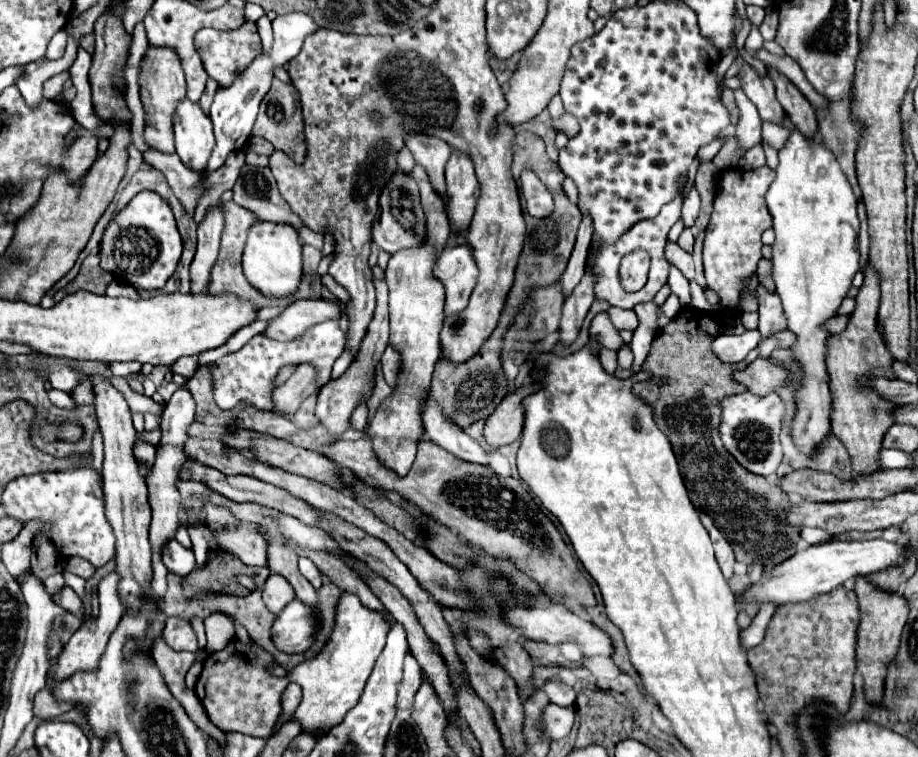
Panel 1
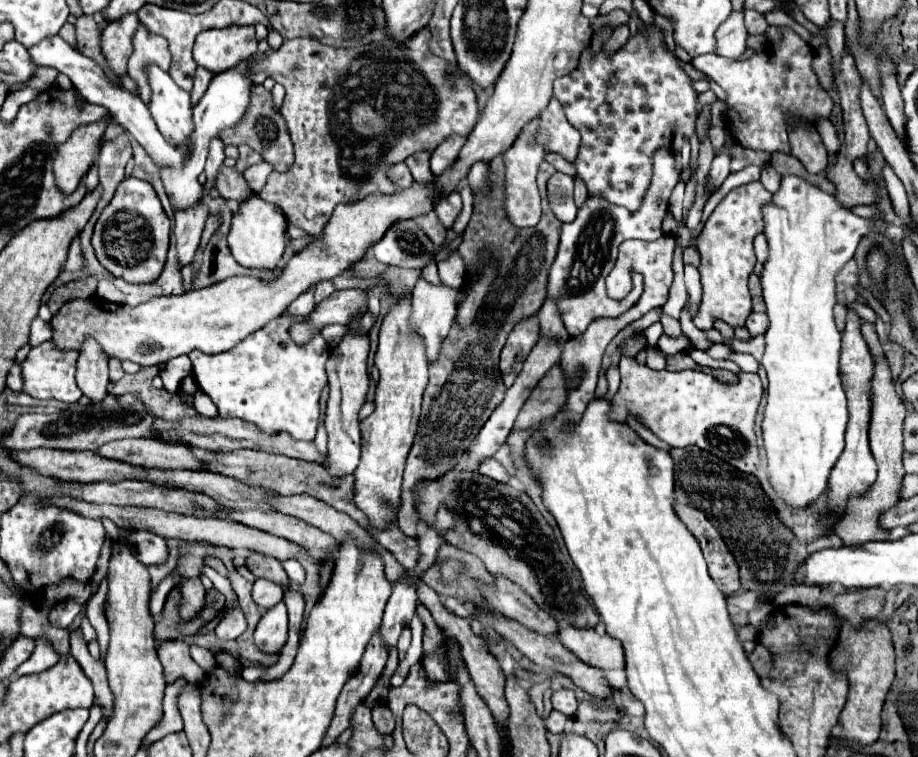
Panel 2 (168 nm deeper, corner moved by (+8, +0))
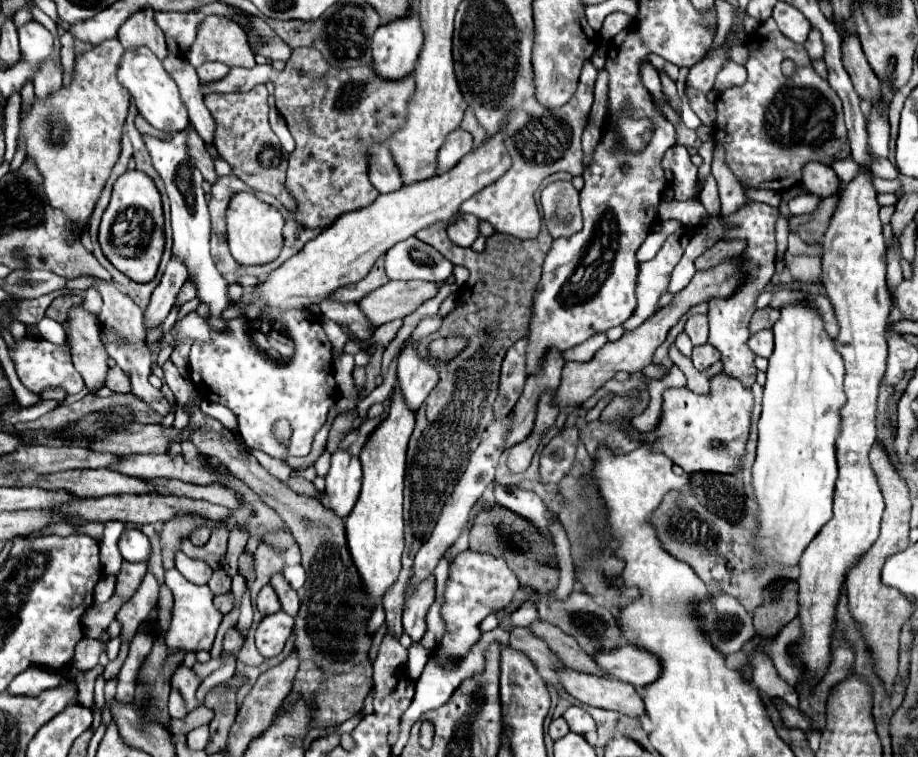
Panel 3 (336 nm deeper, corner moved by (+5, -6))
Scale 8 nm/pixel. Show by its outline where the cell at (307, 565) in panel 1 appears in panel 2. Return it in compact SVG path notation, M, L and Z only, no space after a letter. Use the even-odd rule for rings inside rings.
M289 559L289 561L285 561L285 563L283 563L283 569L287 571L291 583L301 585L301 583L305 581L305 569L301 567L301 563L299 563L297 559Z

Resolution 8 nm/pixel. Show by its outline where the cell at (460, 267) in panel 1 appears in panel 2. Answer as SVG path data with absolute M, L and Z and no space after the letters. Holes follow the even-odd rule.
M421 277L413 289L411 329L423 337L429 361L437 359L439 345L453 325L457 295L459 289L447 287L443 283L433 285Z

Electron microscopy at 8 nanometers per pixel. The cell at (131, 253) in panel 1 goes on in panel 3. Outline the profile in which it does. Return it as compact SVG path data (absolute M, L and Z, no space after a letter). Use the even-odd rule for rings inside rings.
M126 171L112 189L112 201L102 217L100 247L110 263L132 281L152 281L164 251L164 215L156 183L142 171Z

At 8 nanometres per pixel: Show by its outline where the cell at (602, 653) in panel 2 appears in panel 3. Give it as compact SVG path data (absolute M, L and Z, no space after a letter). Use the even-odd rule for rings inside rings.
M624 645L614 653L594 653L594 659L608 675L622 683L630 683L636 689L654 683L662 673L660 659L638 645Z

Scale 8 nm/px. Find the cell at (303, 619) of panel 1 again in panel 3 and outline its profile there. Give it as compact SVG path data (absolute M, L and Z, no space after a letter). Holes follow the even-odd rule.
M280 611L278 615L264 617L256 629L258 651L264 657L276 657L288 641L292 633L292 625L294 625L294 619L284 611Z

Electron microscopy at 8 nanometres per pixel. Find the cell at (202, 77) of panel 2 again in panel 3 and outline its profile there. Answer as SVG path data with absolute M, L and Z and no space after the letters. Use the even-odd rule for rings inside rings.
M204 63L196 71L198 71L200 81L208 83L208 81L220 81L230 71L230 67L222 65L222 63Z

